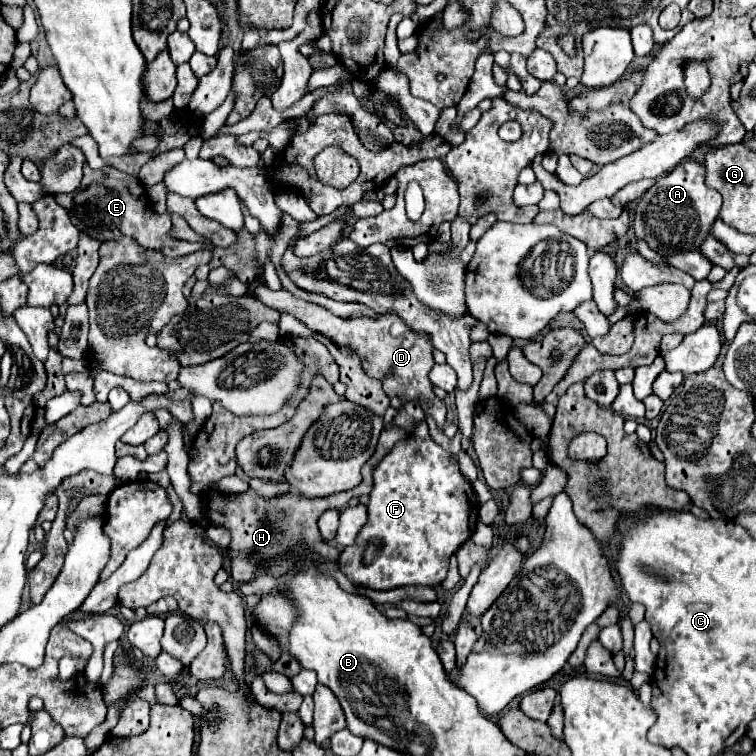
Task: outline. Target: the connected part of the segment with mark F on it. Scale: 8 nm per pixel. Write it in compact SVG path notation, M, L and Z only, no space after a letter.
M425 420L415 422L407 438L399 440L373 468L367 524L355 544L341 552L341 572L351 582L373 590L440 585L451 554L471 538L477 512L479 500L471 482L461 474L457 456L431 440Z

